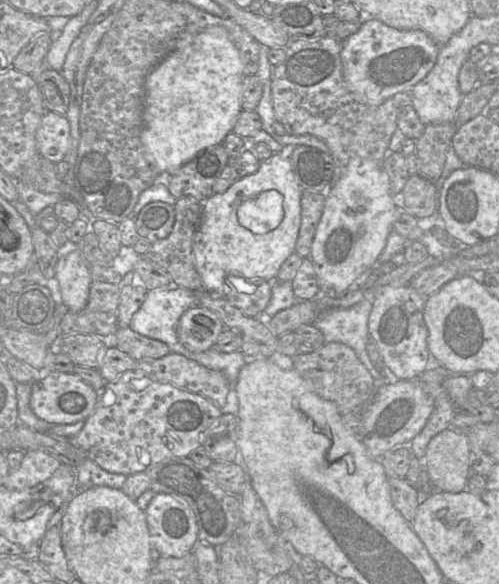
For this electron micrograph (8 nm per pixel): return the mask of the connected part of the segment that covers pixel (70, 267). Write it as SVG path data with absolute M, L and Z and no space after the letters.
M77 248L58 260L55 279L61 302L70 312L79 312L86 306L90 291L90 266Z

